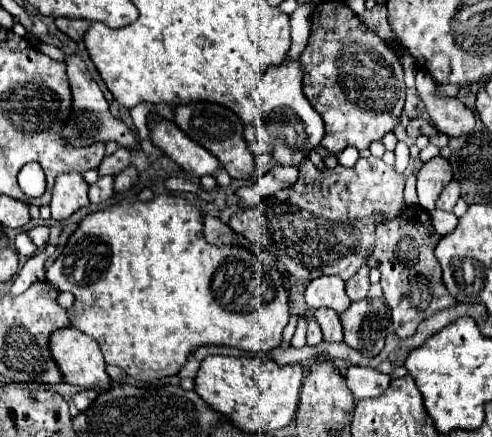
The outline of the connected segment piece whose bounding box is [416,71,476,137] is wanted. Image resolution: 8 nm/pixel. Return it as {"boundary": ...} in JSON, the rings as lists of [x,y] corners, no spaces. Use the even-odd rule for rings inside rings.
{"boundary":[[[424,71],[416,73],[416,89],[422,95],[422,101],[426,103],[426,109],[430,113],[430,119],[434,121],[434,127],[440,133],[446,133],[448,137],[460,137],[466,133],[472,133],[474,129],[474,113],[464,107],[458,99],[444,99],[434,95],[436,83],[432,77]]]}

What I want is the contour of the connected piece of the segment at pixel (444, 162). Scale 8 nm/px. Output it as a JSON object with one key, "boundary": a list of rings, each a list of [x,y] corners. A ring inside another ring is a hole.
{"boundary":[[[438,155],[438,157],[422,163],[422,167],[418,171],[418,181],[416,181],[420,205],[424,209],[432,211],[438,195],[442,193],[442,189],[448,185],[450,179],[452,179],[452,165],[446,157]]]}

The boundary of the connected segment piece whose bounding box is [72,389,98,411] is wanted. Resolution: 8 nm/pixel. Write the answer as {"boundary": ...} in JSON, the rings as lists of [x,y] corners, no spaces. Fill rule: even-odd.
{"boundary":[[[84,389],[84,391],[76,393],[76,395],[72,397],[72,401],[76,403],[78,411],[84,411],[84,409],[86,409],[94,399],[96,399],[96,395],[98,395],[98,393],[96,393],[96,391],[92,391],[92,389],[90,389],[90,391],[88,391],[88,389]]]}

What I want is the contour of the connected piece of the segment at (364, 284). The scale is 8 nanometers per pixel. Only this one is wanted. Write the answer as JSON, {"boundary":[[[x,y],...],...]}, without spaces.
{"boundary":[[[364,265],[352,279],[348,279],[346,283],[346,293],[350,297],[350,301],[358,301],[358,299],[364,299],[368,289],[370,289],[370,269]]]}

